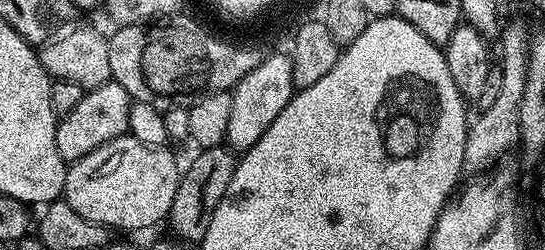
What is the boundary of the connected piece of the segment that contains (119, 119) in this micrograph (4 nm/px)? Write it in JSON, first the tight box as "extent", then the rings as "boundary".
{"extent":[56,81,133,164],"boundary":[[[115,81],[87,88],[82,101],[78,101],[78,105],[70,109],[70,113],[59,116],[56,124],[58,153],[64,158],[65,164],[76,163],[82,157],[86,157],[86,153],[94,153],[94,149],[128,134],[133,102],[126,89],[122,89],[122,85],[118,85]]]}

